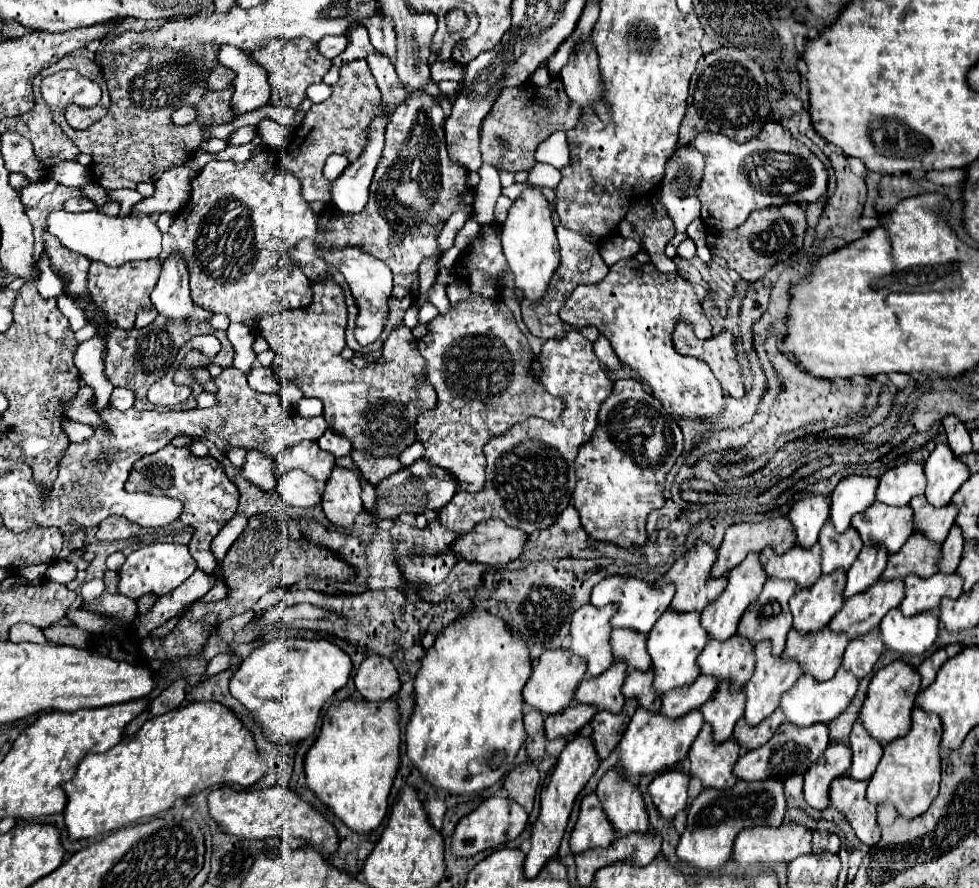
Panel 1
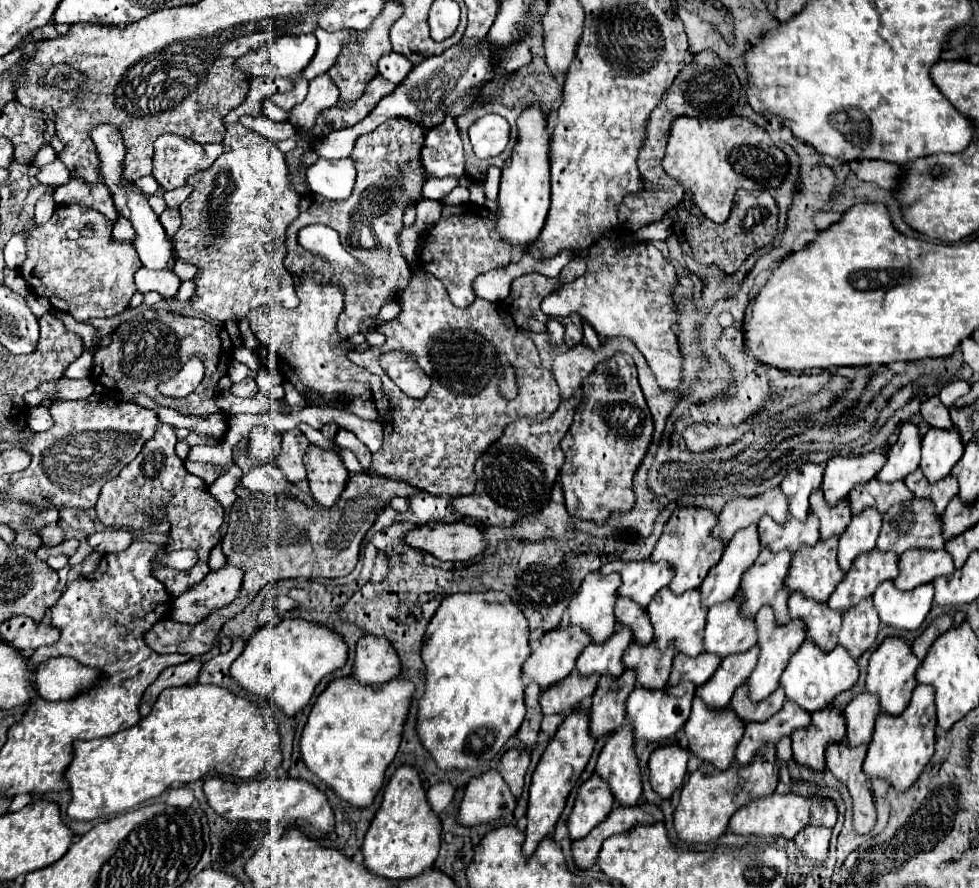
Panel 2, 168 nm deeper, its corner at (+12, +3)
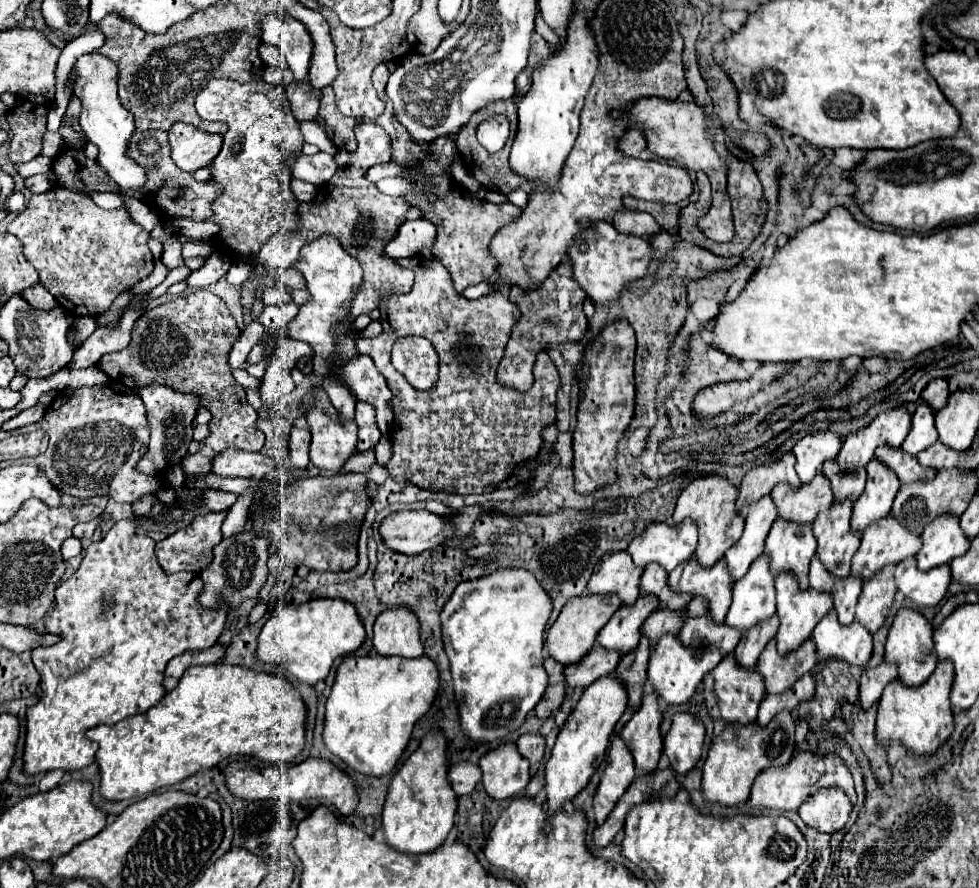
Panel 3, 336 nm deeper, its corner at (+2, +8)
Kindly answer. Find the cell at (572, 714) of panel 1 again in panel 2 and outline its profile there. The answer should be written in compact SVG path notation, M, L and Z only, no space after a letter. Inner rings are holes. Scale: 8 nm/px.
M573 671L561 685L553 685L553 689L545 689L541 695L543 715L549 713L573 713L583 697L591 695L597 687L599 677L577 677Z

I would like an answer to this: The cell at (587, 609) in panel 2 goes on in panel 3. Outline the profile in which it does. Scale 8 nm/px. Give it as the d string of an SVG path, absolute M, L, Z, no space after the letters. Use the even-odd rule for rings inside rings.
M615 552L603 556L595 566L595 572L587 584L589 596L619 596L621 606L631 606L639 598L639 576L641 568L635 568L627 552Z

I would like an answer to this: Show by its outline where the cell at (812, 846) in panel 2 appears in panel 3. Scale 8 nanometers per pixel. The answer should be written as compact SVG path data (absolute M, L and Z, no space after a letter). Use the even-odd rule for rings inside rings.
M825 788L803 802L799 816L817 832L833 834L845 826L851 808L851 802L847 796L843 796L843 792L839 792L839 788Z

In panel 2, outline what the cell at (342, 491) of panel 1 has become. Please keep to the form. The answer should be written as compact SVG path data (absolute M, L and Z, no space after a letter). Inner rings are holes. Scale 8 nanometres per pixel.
M311 443L303 461L313 499L323 507L335 505L349 479L349 471L345 469L339 453L335 449L323 449Z

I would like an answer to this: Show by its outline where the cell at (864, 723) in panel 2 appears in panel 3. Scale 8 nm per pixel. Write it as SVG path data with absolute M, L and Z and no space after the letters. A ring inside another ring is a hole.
M881 662L877 668L863 670L861 680L859 680L859 704L861 704L861 708L869 710L873 704L877 704L885 686L893 680L897 680L897 668L893 664Z

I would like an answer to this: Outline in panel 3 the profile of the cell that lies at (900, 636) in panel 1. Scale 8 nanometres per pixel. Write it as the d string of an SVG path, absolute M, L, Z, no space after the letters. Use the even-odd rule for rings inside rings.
M915 558L903 560L895 570L897 590L917 608L937 606L951 582L949 568L935 568L935 572L919 572Z

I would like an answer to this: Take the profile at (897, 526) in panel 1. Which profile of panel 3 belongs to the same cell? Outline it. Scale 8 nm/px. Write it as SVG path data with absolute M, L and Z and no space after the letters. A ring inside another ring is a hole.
M877 448L875 458L897 474L901 486L935 478L935 472L931 472L931 468L919 468L917 458L907 456L901 448Z

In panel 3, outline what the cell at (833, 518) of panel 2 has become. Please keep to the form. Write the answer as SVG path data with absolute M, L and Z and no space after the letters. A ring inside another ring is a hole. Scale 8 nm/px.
M835 460L823 464L821 474L831 482L833 496L837 502L843 502L843 500L855 502L863 494L863 488L867 482L865 472L851 472L851 476L843 476L843 472L839 472L839 468L835 468Z

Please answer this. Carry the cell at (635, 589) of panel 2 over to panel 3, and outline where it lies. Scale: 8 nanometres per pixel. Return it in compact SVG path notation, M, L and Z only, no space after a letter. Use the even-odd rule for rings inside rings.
M653 524L653 528L647 528L643 536L637 536L629 544L627 552L639 568L645 568L655 562L665 572L673 572L681 562L691 558L695 548L695 524L683 524L679 528L671 524Z

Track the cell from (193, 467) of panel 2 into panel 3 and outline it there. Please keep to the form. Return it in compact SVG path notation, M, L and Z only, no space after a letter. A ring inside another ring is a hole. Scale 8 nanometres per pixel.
M197 290L183 298L145 310L133 326L129 346L125 350L105 354L97 362L97 368L119 384L139 388L163 384L177 392L199 396L199 404L211 412L210 434L203 440L203 448L195 456L185 458L185 464L181 464L185 478L211 474L213 458L227 448L259 452L265 444L265 434L257 428L257 410L247 406L245 390L231 376L231 366L227 362L229 350L239 340L239 334L241 330L237 328L225 302L209 290ZM183 300L185 320L183 316L179 318L179 314L183 314Z

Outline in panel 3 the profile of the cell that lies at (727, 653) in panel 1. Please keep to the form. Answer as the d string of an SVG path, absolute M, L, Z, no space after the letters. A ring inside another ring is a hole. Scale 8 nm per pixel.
M759 556L751 572L733 584L733 602L727 612L725 624L745 634L753 626L771 618L775 612L773 576L767 572L767 560Z

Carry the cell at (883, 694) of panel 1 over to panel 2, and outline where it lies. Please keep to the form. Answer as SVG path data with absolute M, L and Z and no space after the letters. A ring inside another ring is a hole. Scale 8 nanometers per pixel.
M887 637L871 655L869 671L867 671L867 691L879 695L881 711L899 715L911 701L911 693L917 687L915 671L921 661L913 655L911 645L901 637Z

